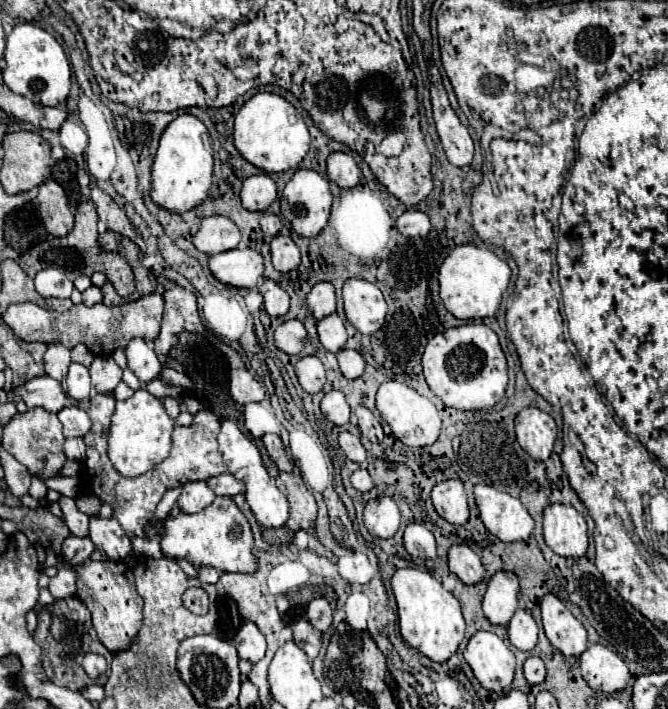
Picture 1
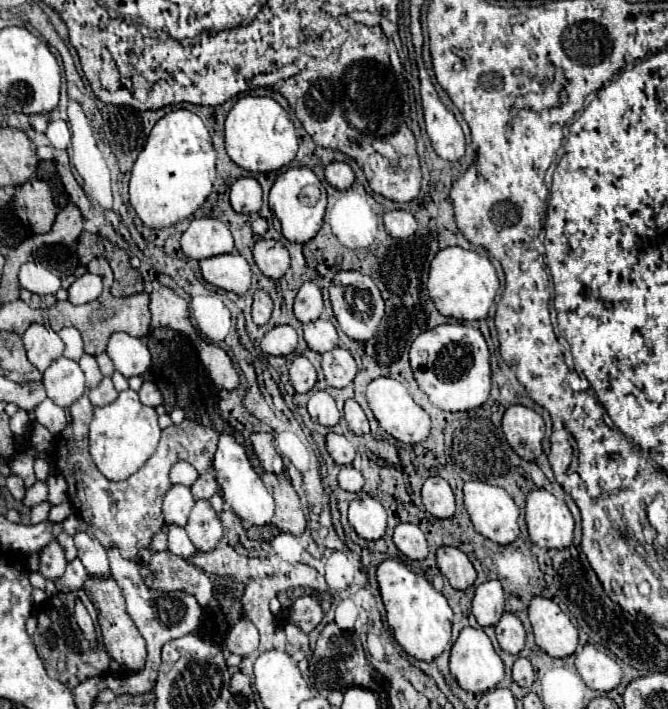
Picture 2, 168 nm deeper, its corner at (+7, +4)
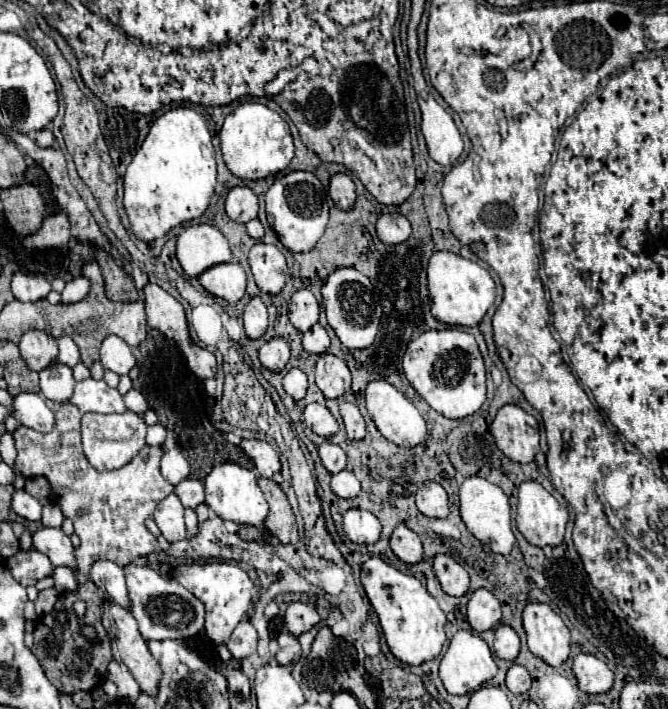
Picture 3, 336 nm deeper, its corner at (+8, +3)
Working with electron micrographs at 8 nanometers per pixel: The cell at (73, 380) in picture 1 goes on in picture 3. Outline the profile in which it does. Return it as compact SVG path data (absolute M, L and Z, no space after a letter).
M52 364L40 372L40 394L52 402L68 402L74 390L72 368L64 364Z

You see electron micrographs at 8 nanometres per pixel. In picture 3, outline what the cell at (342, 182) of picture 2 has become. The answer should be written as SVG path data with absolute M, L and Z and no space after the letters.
M336 174L330 178L328 194L334 200L338 210L348 212L356 204L356 188L354 188L354 182L346 174Z

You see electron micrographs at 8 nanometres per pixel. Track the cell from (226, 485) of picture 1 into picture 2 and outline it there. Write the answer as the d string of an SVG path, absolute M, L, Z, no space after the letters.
M199 477L193 485L191 485L191 493L195 499L209 499L213 497L221 487L217 485L215 479L205 479L205 477Z

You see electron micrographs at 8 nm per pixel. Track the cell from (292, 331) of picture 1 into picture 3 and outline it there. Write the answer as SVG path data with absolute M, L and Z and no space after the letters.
M272 338L260 348L260 364L270 372L280 372L290 360L290 342L284 338Z

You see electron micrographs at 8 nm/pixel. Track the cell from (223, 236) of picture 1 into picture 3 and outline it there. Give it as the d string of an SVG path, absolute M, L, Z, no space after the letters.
M210 224L188 226L176 242L176 258L186 276L198 278L204 270L222 264L234 262L228 240L220 230Z

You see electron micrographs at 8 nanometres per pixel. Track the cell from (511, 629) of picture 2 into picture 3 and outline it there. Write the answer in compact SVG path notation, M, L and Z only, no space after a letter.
M498 626L496 628L496 640L494 640L494 652L502 660L514 660L520 650L520 638L510 626Z

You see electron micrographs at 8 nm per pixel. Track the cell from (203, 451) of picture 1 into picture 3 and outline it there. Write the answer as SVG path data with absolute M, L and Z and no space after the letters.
M63 404L56 410L56 424L54 424L52 432L38 434L24 426L20 426L14 432L14 444L16 444L16 452L18 452L14 468L20 470L26 478L38 476L38 474L44 476L50 482L54 500L60 506L62 514L74 522L74 532L80 538L80 548L76 548L76 560L78 560L76 580L78 580L78 584L84 584L88 580L88 572L96 560L110 560L110 562L116 562L118 566L126 566L136 556L148 556L150 552L154 552L156 538L148 532L148 528L144 526L144 520L150 518L154 508L158 506L158 502L164 500L172 492L172 484L160 476L162 446L144 446L136 454L136 458L132 458L132 462L128 462L120 470L98 472L94 466L90 466L82 449L81 418L82 412L78 408L74 408L72 404Z

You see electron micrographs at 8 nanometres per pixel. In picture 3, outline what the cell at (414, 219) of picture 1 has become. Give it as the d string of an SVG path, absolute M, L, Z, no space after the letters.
M398 212L382 214L376 222L376 234L384 244L400 244L408 240L410 232L410 222Z

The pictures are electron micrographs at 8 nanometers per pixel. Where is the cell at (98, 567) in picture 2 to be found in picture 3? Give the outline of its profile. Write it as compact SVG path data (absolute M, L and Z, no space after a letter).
M98 560L90 570L90 580L96 586L104 586L110 600L130 610L128 606L128 586L124 582L124 570L108 560Z

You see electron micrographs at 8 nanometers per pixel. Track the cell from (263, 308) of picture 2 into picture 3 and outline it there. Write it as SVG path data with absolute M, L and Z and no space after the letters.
M254 296L244 310L244 330L246 336L256 340L260 336L264 336L266 328L268 328L268 312L266 312L266 304L262 302L260 296Z

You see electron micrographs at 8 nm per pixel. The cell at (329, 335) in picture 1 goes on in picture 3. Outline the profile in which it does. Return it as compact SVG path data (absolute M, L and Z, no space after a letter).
M314 324L308 332L304 332L302 346L308 354L324 354L330 346L330 338L320 324Z

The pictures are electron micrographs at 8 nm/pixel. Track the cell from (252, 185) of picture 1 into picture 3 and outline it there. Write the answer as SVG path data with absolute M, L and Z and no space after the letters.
M236 186L226 196L226 214L240 224L258 216L258 198L248 186Z

